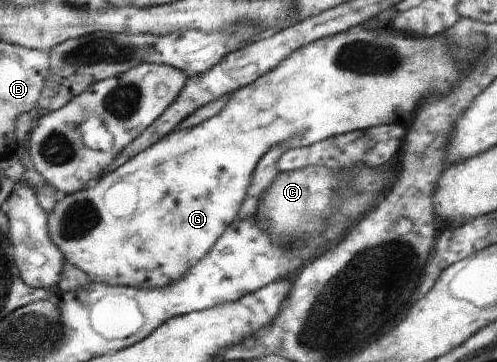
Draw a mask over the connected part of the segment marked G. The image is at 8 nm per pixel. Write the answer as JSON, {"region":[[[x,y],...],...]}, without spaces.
{"region":[[[361,27],[326,36],[312,43],[300,46],[300,49],[293,51],[285,60],[282,60],[274,69],[259,77],[254,83],[235,91],[226,105],[210,119],[203,121],[200,125],[191,128],[180,128],[172,130],[160,141],[147,147],[144,151],[135,155],[124,165],[113,172],[108,172],[100,177],[94,185],[78,190],[71,194],[60,196],[56,205],[47,214],[49,225],[49,236],[53,244],[63,253],[65,261],[74,267],[81,269],[89,277],[90,281],[109,286],[126,286],[144,289],[162,289],[167,285],[174,284],[193,266],[198,263],[216,243],[216,240],[224,233],[224,230],[234,220],[247,194],[254,168],[260,158],[272,147],[281,145],[283,148],[301,148],[311,146],[326,138],[347,134],[356,130],[365,130],[372,126],[382,124],[398,124],[405,129],[414,128],[414,119],[417,111],[432,94],[443,92],[451,88],[462,69],[459,67],[459,60],[456,60],[452,51],[448,48],[445,40],[438,37],[406,37],[406,33],[396,31],[370,31]]]}

